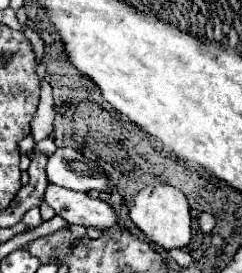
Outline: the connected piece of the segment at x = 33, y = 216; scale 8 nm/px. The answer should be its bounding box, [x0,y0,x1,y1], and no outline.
[22,207,42,229]

